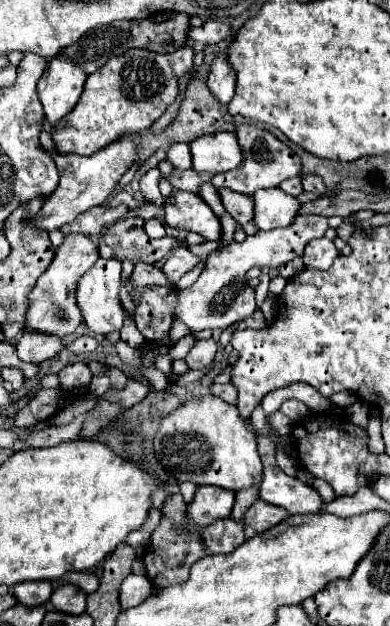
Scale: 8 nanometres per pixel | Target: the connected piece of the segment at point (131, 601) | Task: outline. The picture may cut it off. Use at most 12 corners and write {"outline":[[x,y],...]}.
{"outline":[[128,575],[120,587],[120,607],[140,605],[152,591],[148,577]]}

